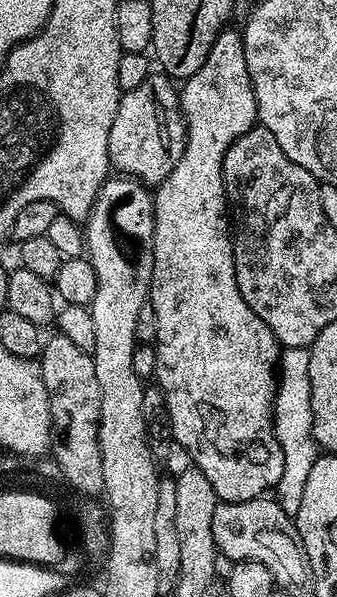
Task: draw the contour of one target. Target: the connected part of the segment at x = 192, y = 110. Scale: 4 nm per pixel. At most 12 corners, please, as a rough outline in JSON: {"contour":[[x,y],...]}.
{"contour":[[242,36],[180,87],[157,184],[154,379],[223,503],[277,488],[280,344],[240,297],[224,153]]}

